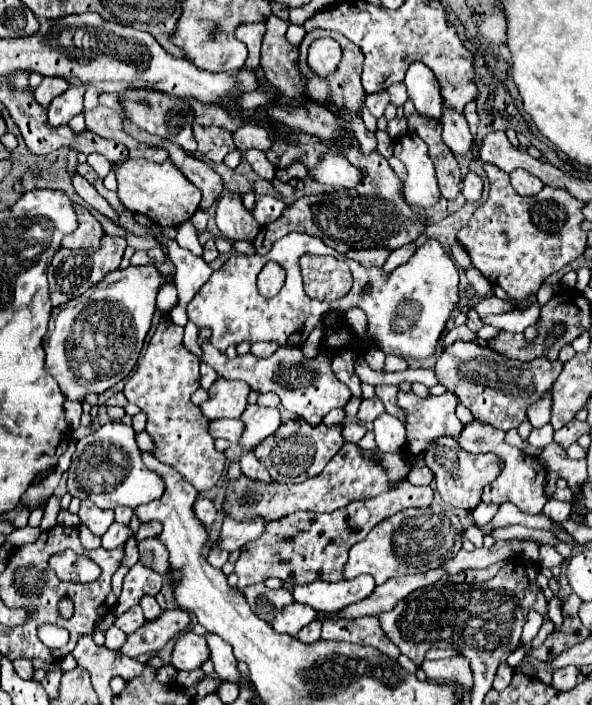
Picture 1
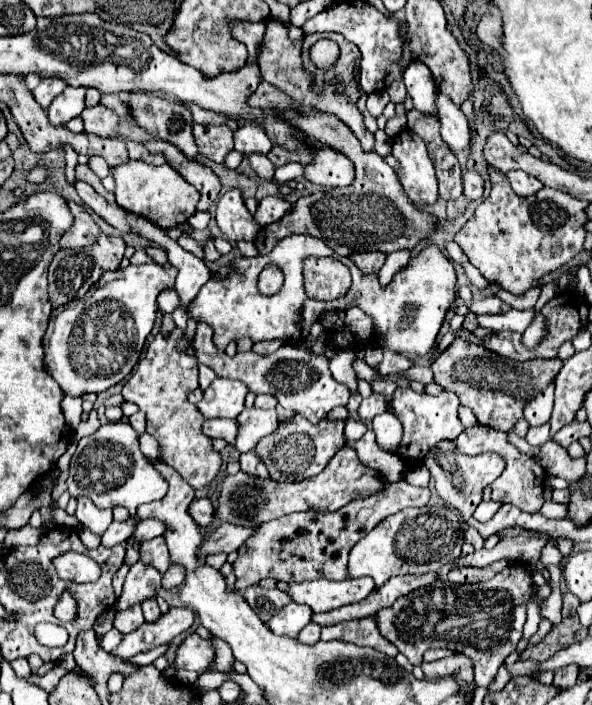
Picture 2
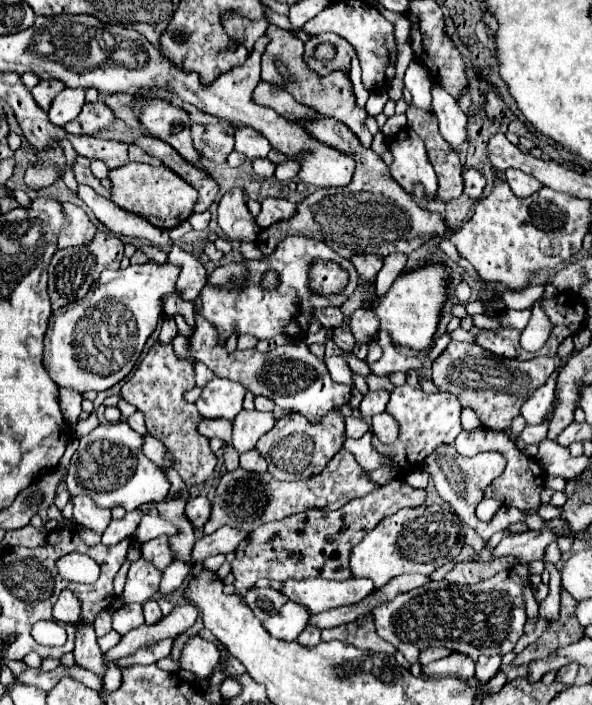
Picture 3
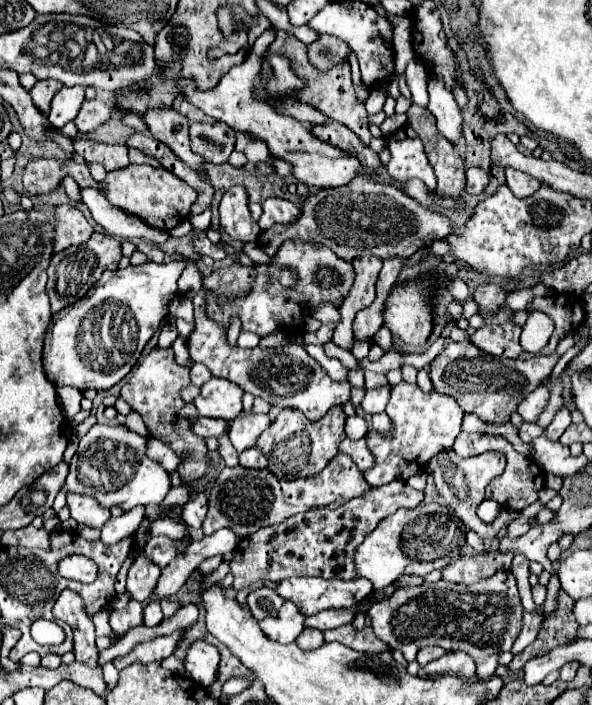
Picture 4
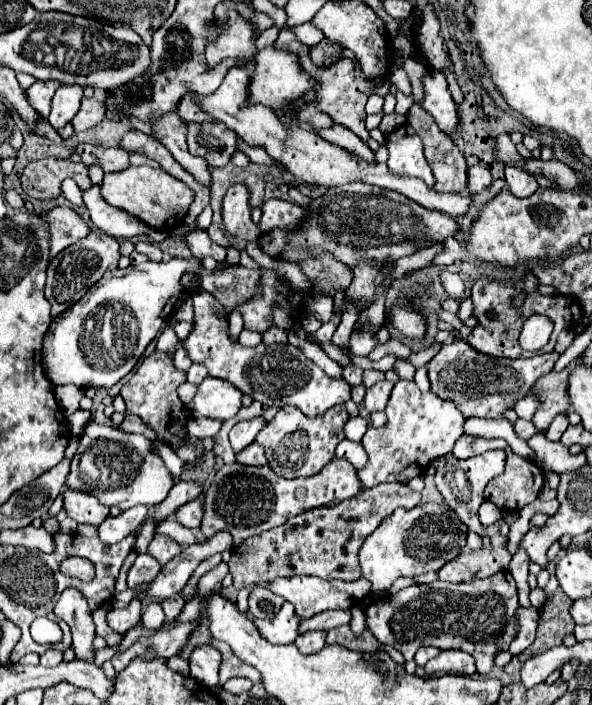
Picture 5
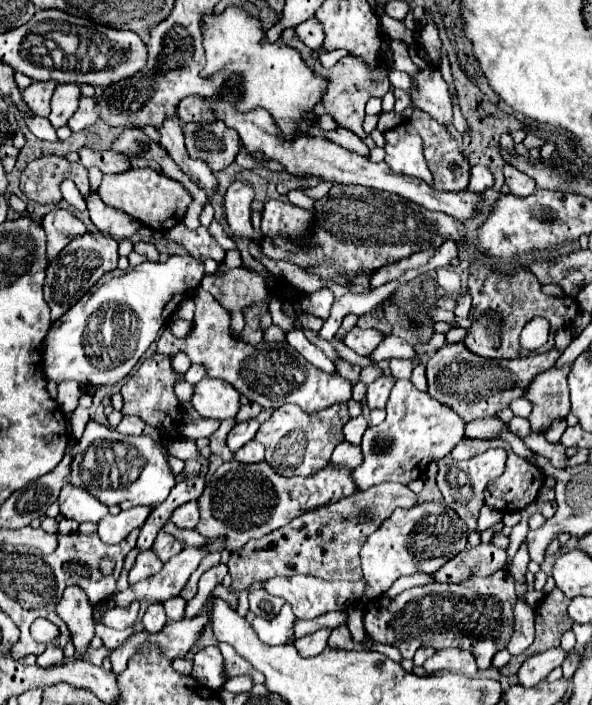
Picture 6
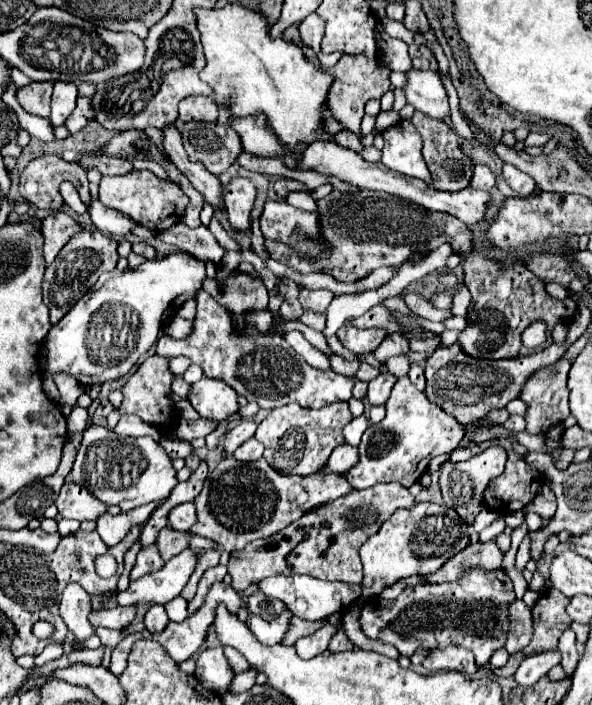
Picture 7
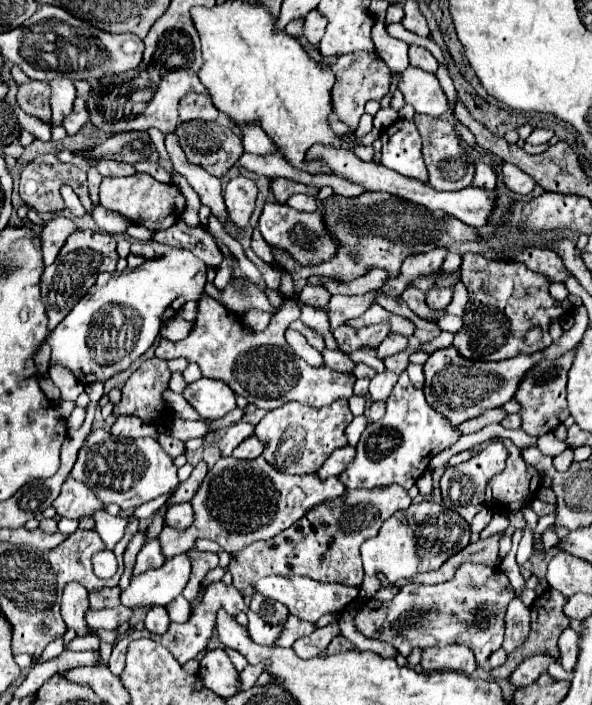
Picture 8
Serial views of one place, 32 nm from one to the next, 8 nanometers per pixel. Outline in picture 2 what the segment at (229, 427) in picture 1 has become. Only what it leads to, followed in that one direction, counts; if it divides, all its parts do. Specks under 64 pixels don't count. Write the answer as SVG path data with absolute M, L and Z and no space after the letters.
M228 418L204 422L204 432L208 432L210 438L224 438L228 444L236 442L238 428L240 428L238 420L228 420Z

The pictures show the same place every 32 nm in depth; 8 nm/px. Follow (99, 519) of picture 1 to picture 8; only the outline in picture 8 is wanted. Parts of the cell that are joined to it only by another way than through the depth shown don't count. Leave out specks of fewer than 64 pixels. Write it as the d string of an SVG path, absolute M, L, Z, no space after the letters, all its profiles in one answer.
M66 480L60 496L52 502L58 516L82 520L84 516L94 518L98 510L104 510L104 504L78 480Z

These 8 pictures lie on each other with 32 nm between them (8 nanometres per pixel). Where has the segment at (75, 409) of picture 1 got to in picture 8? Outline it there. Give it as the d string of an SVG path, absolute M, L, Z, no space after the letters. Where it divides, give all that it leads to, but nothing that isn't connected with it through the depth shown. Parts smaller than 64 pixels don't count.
M50 368L48 374L50 374L52 382L56 382L56 386L60 388L62 400L72 400L74 402L82 394L80 380L74 374L70 374L68 370L64 370L64 368Z

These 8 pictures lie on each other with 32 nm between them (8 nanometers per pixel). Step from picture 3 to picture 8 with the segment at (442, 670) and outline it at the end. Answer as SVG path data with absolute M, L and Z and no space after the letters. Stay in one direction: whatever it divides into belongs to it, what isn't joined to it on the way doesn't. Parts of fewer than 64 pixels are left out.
M444 646L444 648L426 648L422 654L422 668L426 672L434 670L454 670L472 674L476 670L476 660L470 648L464 646Z

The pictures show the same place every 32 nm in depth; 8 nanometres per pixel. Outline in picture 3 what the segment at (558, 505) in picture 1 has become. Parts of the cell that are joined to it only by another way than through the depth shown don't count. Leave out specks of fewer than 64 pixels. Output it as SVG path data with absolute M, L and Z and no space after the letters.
M549 503L542 504L538 510L538 515L545 521L560 518L562 509L561 507L555 507Z

